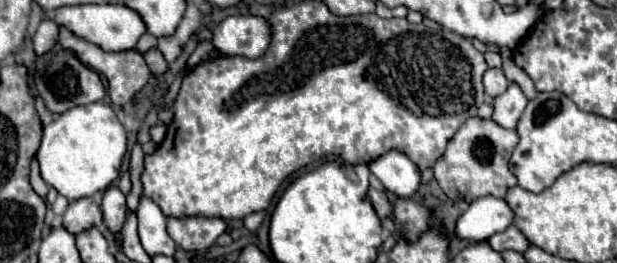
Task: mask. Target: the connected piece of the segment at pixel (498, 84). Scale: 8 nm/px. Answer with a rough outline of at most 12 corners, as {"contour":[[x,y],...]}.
{"contour":[[500,68],[484,72],[484,88],[488,96],[506,92],[508,80]]}

